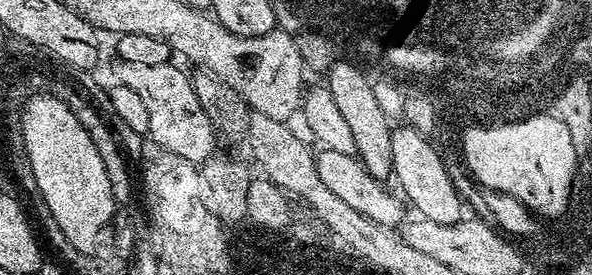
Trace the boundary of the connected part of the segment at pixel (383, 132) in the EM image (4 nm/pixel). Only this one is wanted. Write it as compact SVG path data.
M346 61L337 62L334 65L337 66L330 71L328 80L330 92L340 108L341 115L344 116L344 121L348 121L348 129L352 129L356 155L366 166L366 172L379 181L386 181L386 178L389 180L394 169L390 140L391 120L381 111L380 104L376 101L373 82L370 79L366 80L366 75L360 68L342 62Z

